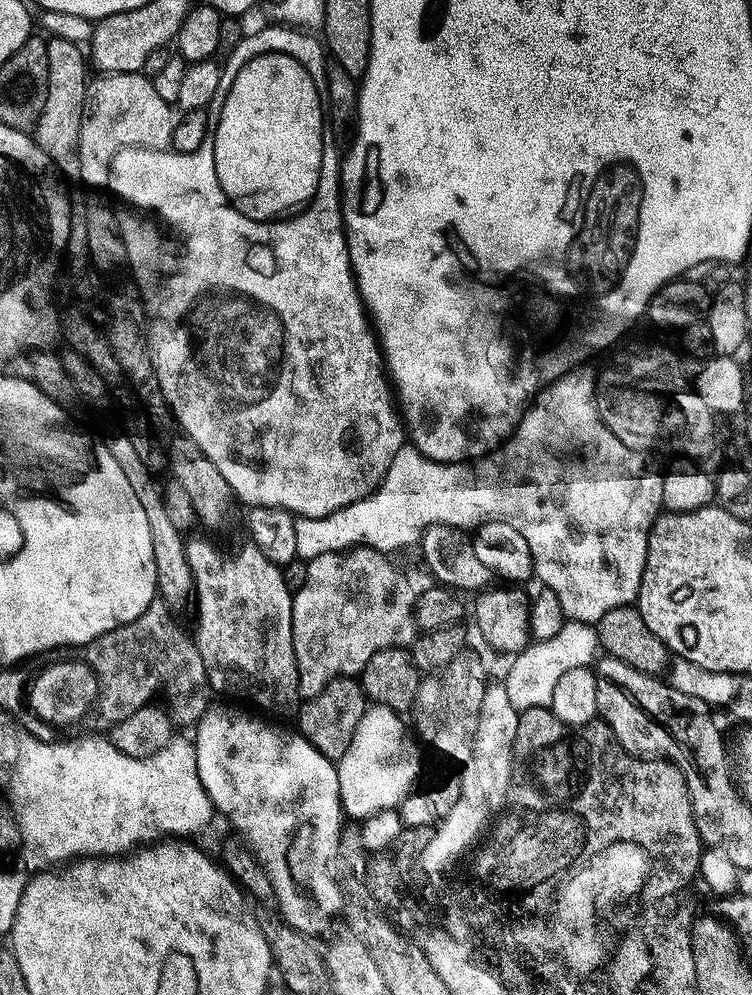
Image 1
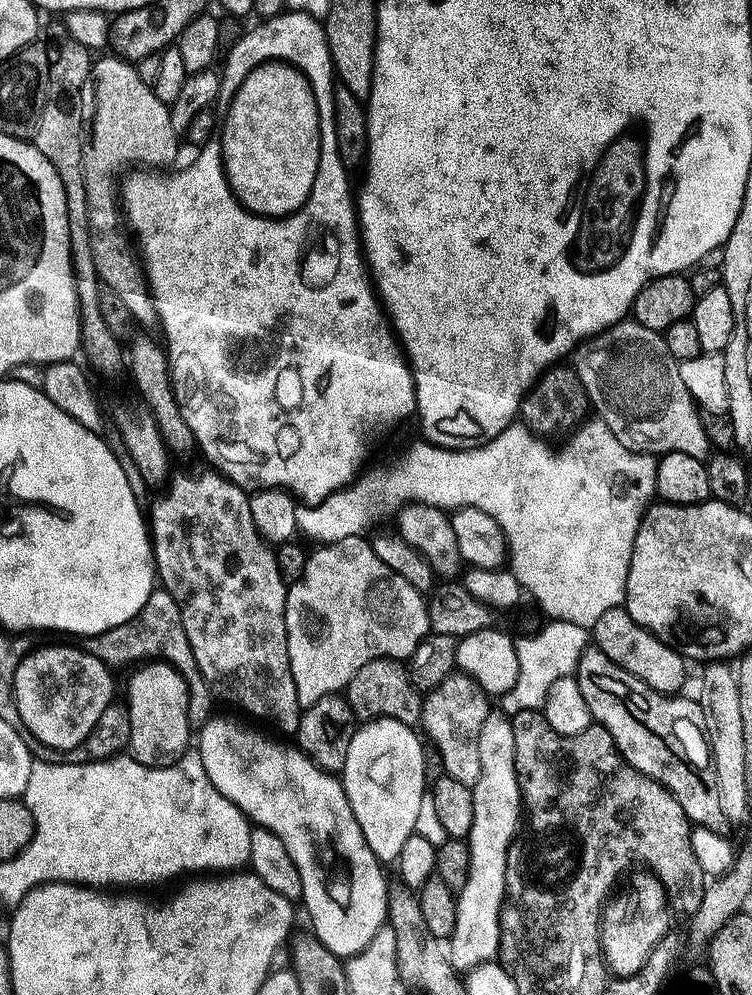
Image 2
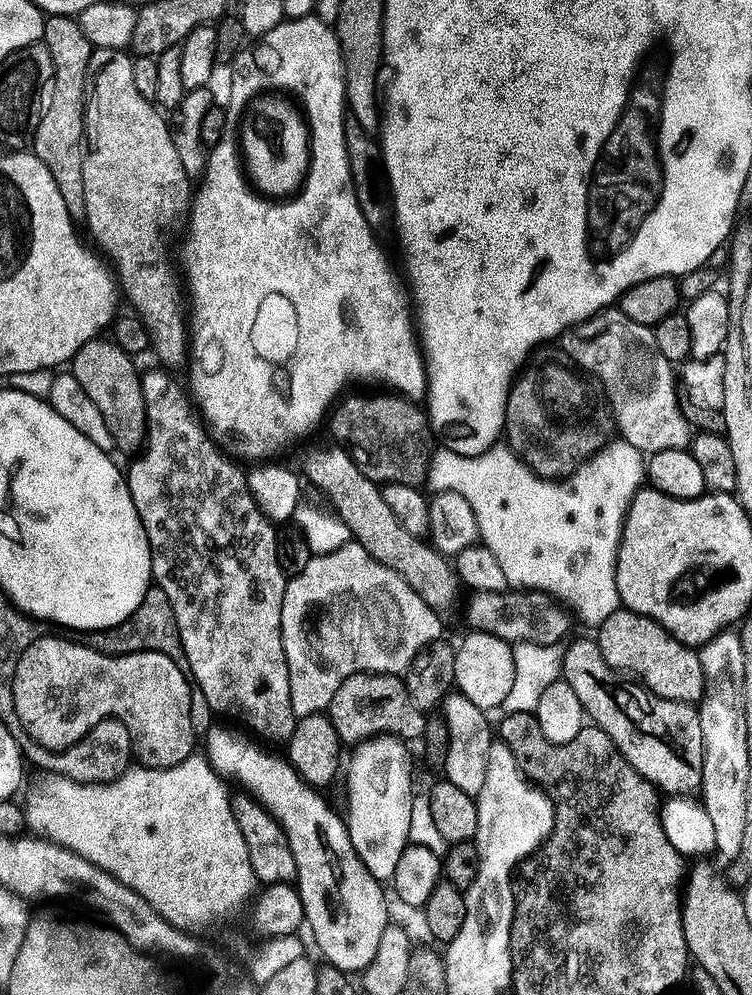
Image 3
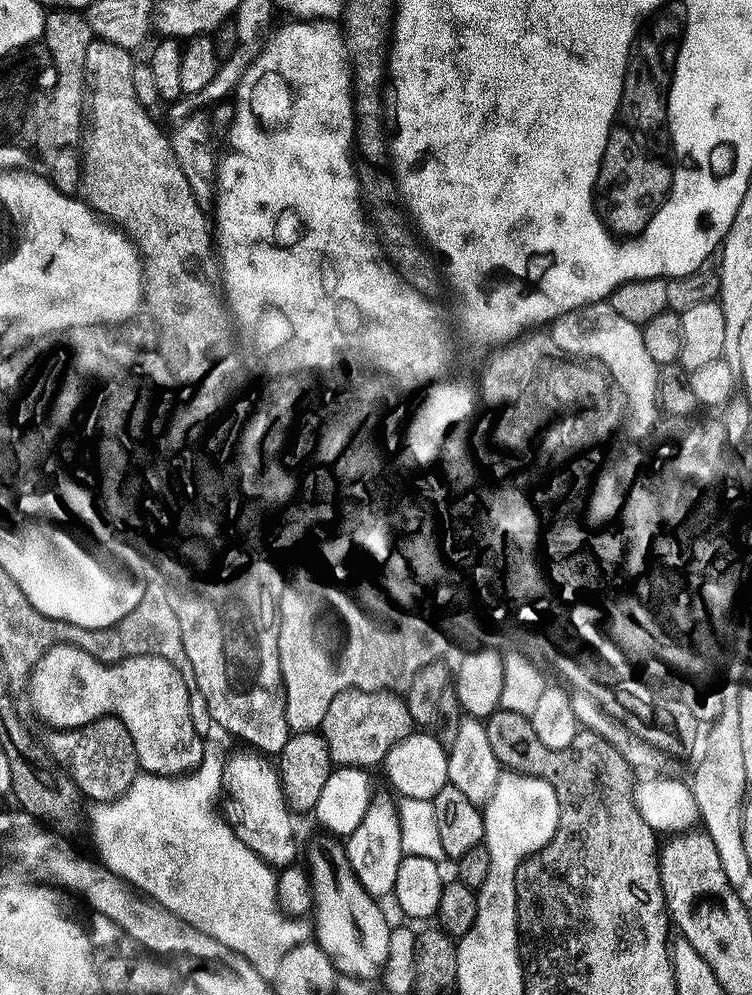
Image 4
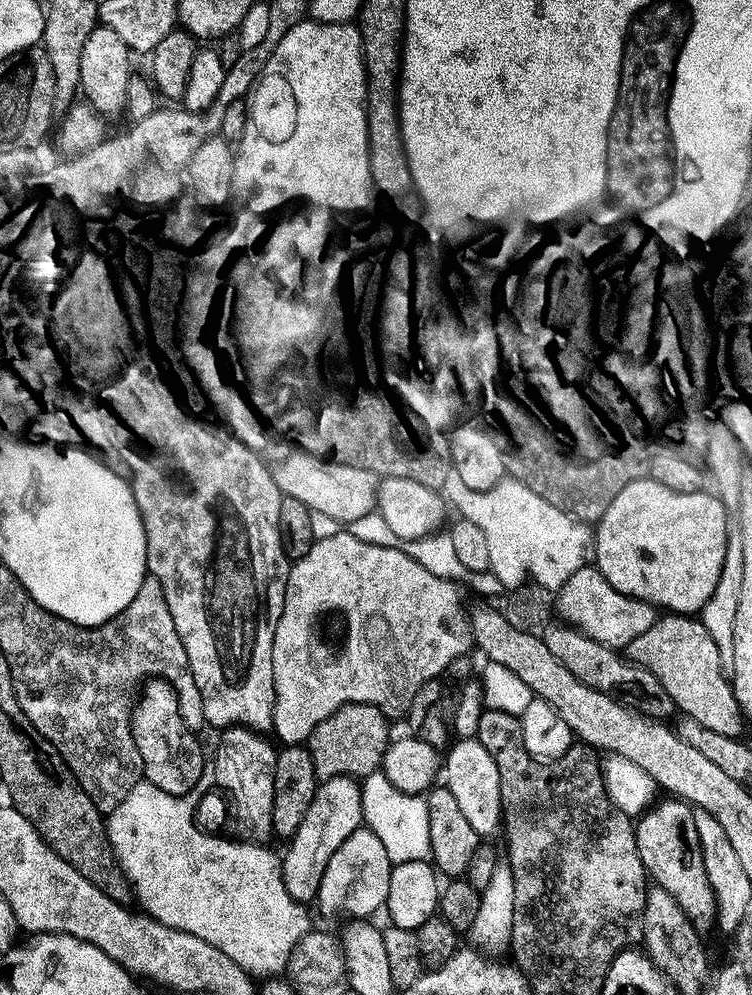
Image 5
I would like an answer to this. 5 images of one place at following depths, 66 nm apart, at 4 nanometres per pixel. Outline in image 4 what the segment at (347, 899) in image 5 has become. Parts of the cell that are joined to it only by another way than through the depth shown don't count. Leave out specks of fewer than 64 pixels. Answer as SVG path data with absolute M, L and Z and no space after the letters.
M375 799L360 828L345 843L349 868L358 878L360 885L378 900L391 897L397 886L398 870L404 860L399 811L386 800Z

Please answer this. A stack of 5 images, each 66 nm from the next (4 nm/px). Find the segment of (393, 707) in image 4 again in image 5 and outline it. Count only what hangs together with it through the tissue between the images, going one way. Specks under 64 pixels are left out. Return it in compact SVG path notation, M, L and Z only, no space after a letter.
M348 704L326 722L322 722L306 745L314 759L316 777L328 781L336 777L365 780L377 775L392 743L391 723L377 707L369 704Z

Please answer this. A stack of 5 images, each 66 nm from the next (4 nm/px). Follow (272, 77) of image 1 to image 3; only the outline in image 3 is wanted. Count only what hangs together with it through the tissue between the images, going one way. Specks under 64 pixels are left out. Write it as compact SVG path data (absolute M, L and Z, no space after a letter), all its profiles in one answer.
M264 86L246 100L242 112L228 112L226 118L224 132L234 132L240 176L248 192L268 208L292 204L292 190L306 168L306 132L292 112L292 96L294 88L290 86Z

